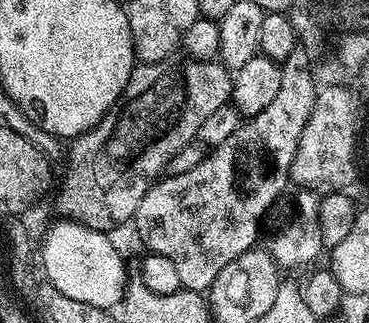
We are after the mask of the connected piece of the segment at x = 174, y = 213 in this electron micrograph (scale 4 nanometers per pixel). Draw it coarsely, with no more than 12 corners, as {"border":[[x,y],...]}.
{"border":[[316,83],[280,90],[198,166],[163,175],[132,228],[205,293],[290,180]]}

